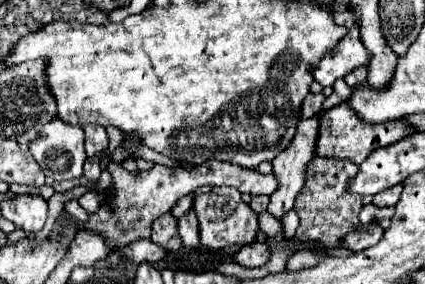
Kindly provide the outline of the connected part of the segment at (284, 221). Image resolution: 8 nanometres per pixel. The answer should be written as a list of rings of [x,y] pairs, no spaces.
[[[287,212],[287,216],[281,218],[281,226],[283,226],[283,236],[285,238],[293,238],[295,236],[295,230],[297,230],[297,224],[299,224],[299,218],[297,218],[297,212]]]

